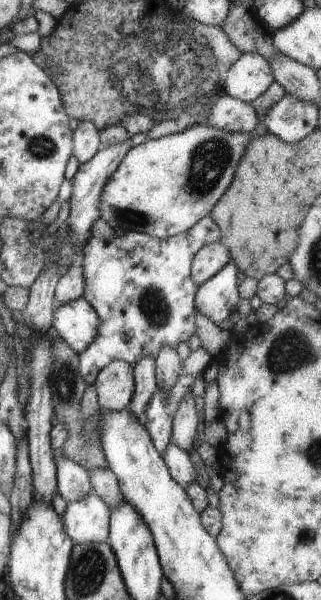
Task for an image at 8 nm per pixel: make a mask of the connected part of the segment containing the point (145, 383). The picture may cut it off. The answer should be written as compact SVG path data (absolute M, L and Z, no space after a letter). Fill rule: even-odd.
M141 356L132 365L132 376L135 388L131 401L129 402L129 406L131 406L130 414L133 414L135 418L142 418L149 398L157 390L154 359L151 356Z

